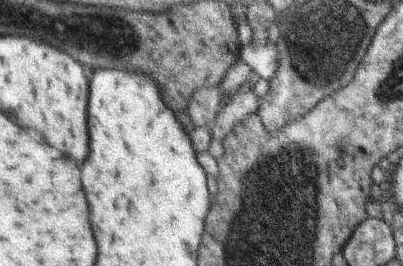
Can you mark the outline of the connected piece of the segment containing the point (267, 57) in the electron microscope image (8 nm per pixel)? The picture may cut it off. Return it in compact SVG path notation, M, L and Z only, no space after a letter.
M268 42L265 45L252 45L250 43L241 47L239 57L253 71L258 73L260 78L262 77L269 82L272 81L279 66L277 47Z

